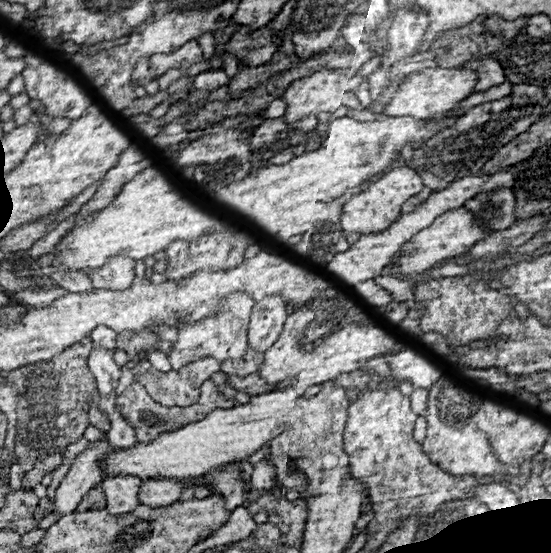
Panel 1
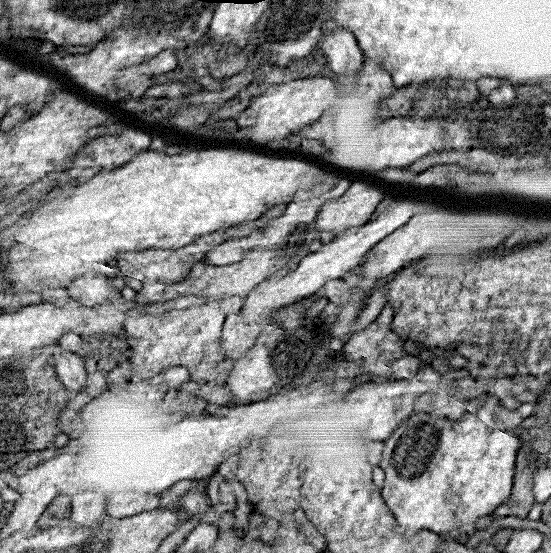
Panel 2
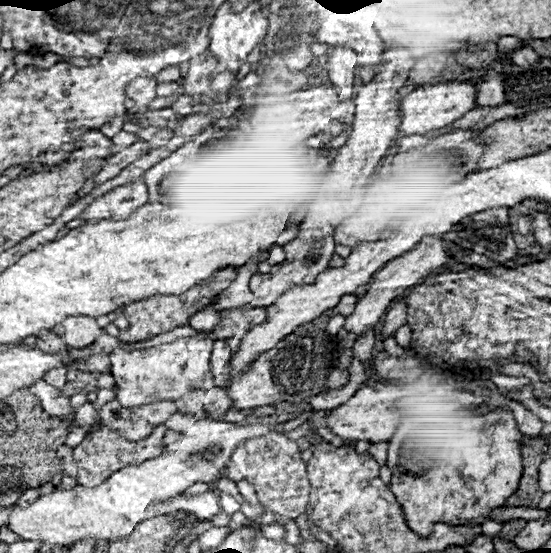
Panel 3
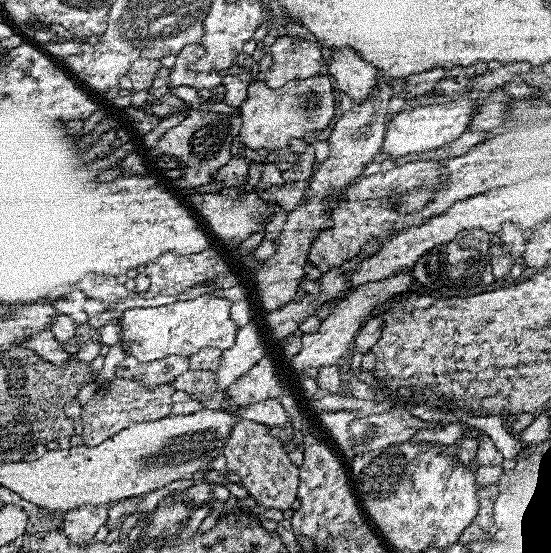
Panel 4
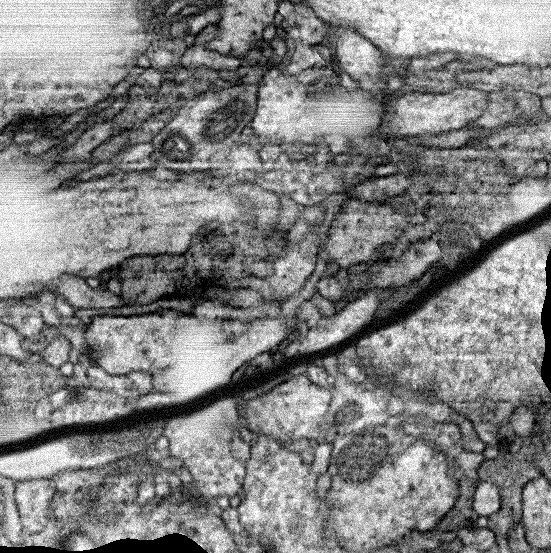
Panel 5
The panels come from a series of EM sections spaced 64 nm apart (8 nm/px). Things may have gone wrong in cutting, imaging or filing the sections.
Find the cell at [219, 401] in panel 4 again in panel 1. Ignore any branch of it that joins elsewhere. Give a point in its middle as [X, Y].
[253, 385]

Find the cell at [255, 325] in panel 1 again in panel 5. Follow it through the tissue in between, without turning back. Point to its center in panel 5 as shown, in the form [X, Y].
[222, 330]

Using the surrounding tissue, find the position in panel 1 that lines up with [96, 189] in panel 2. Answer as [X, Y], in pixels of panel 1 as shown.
[144, 182]

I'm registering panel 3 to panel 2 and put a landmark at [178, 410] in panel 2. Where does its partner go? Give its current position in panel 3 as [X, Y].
[169, 445]

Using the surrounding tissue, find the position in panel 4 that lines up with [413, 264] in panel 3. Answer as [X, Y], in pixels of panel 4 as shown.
[384, 290]

